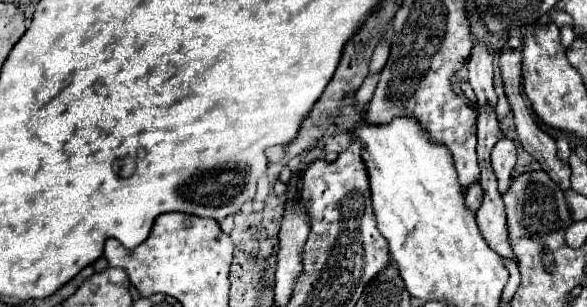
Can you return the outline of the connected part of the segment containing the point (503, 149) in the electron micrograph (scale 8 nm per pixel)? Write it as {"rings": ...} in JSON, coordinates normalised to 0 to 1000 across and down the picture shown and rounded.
{"rings":[[[862,440],[852,446],[852,459],[838,485],[838,544],[848,577],[848,622],[859,629],[869,609],[869,557],[879,537],[879,466],[865,453]]]}

